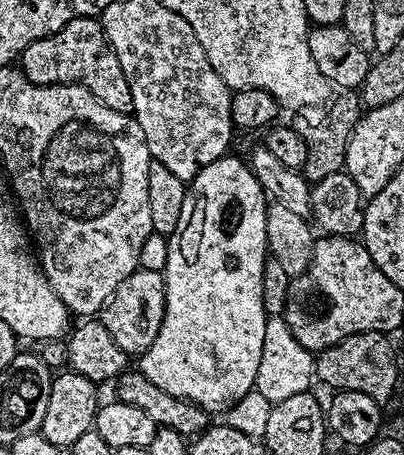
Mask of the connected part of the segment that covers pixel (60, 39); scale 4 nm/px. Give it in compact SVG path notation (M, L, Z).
M78 17L61 31L35 40L20 54L19 67L35 85L81 84L113 110L134 112L128 80L98 18Z

